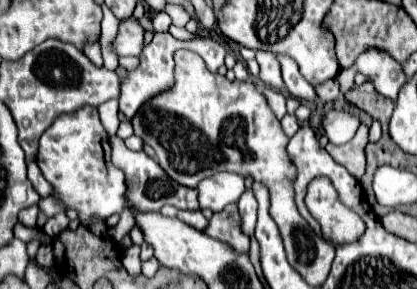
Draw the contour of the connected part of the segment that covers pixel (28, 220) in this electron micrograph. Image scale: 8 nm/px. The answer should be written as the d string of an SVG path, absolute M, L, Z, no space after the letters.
M30 206L30 208L22 210L18 218L20 218L20 222L22 222L24 226L34 228L34 226L36 226L36 214L38 214L38 206Z

